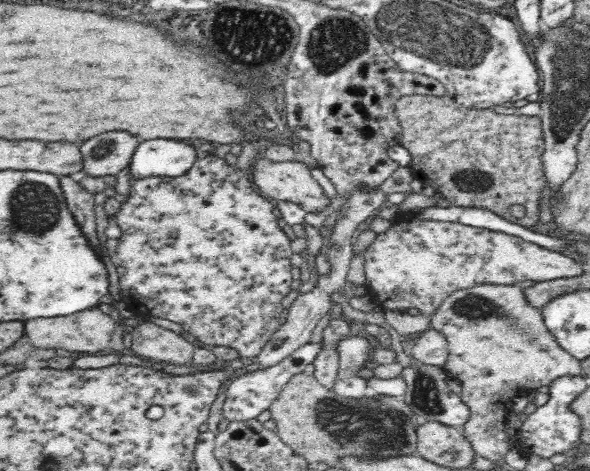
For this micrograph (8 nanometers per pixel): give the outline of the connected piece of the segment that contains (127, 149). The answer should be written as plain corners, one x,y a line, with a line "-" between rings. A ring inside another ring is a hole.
126,130
98,134
82,144
86,158
84,174
94,176
116,175
128,167
139,141

